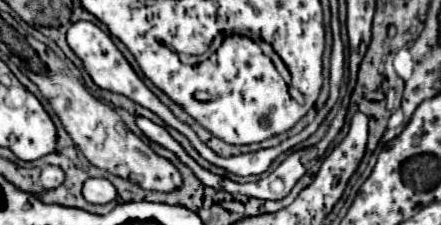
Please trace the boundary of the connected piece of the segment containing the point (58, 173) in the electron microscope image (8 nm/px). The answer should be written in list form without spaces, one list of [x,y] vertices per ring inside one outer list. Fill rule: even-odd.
[[[44,166],[40,174],[40,184],[44,188],[58,188],[64,182],[64,172],[58,166]]]

